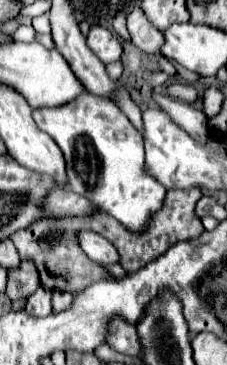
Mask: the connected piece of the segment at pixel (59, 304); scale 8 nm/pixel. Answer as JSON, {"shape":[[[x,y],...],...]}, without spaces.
{"shape":[[[54,290],[51,300],[53,313],[58,313],[68,309],[71,306],[73,299],[74,296],[72,296],[72,294],[68,294],[68,292],[64,294],[64,292]]]}

